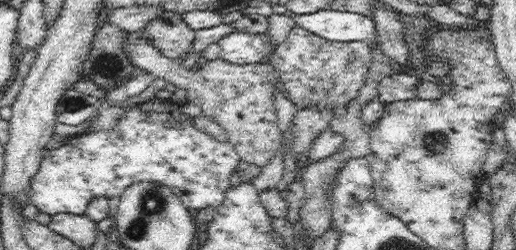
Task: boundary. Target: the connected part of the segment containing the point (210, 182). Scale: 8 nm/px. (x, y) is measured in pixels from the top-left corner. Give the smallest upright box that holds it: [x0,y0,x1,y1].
[27,98,241,216]

